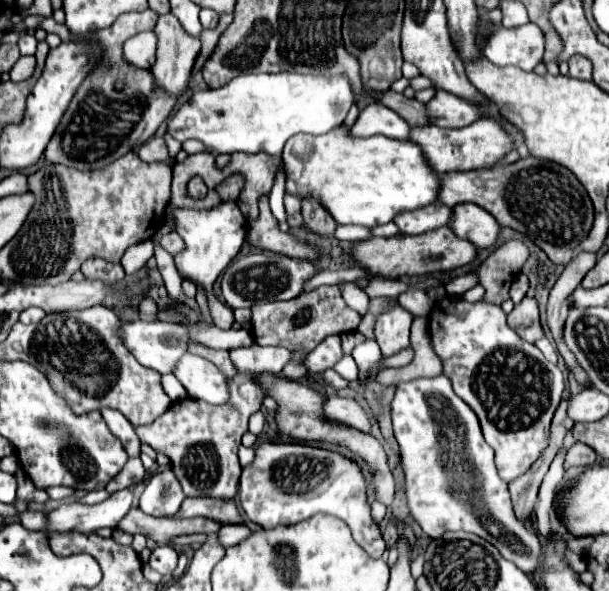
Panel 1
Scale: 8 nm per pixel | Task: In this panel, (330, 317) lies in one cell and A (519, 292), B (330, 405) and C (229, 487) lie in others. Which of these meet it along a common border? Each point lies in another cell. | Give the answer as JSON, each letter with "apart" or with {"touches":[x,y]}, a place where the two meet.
{"A":"apart","B":"apart","C":{"touches":[273,345]}}

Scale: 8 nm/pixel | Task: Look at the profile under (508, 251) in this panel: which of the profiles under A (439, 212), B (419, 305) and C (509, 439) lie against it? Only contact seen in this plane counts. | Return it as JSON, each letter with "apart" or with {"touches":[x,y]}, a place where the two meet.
{"A":"apart","B":"apart","C":{"touches":[490,303]}}

